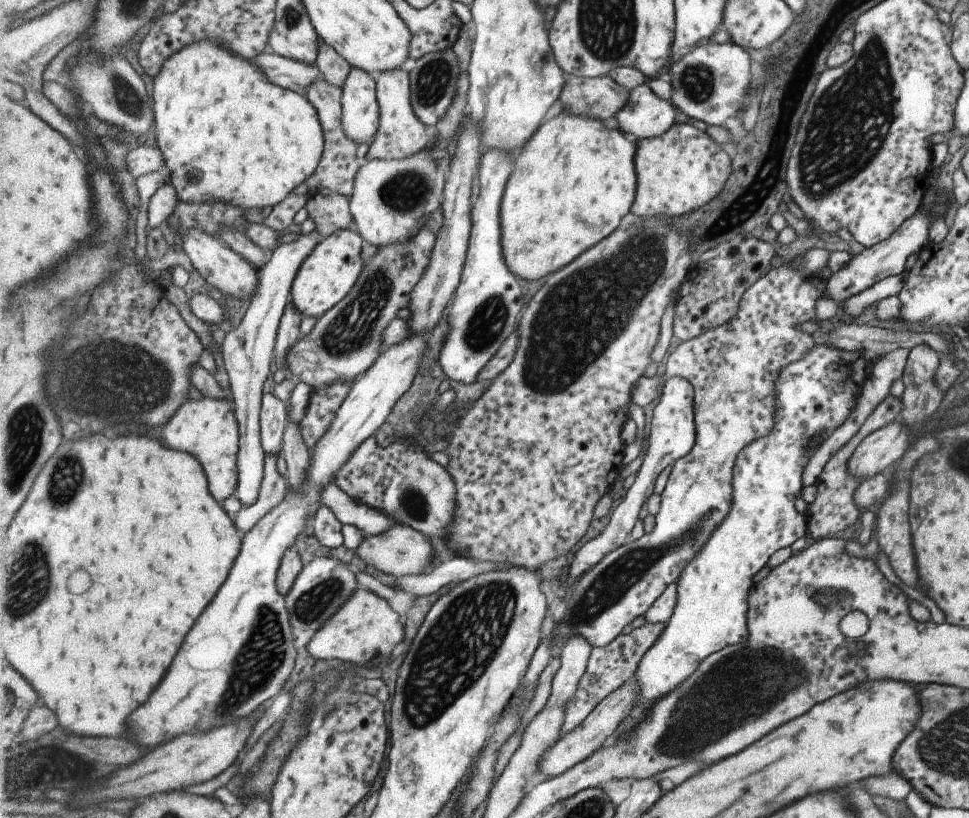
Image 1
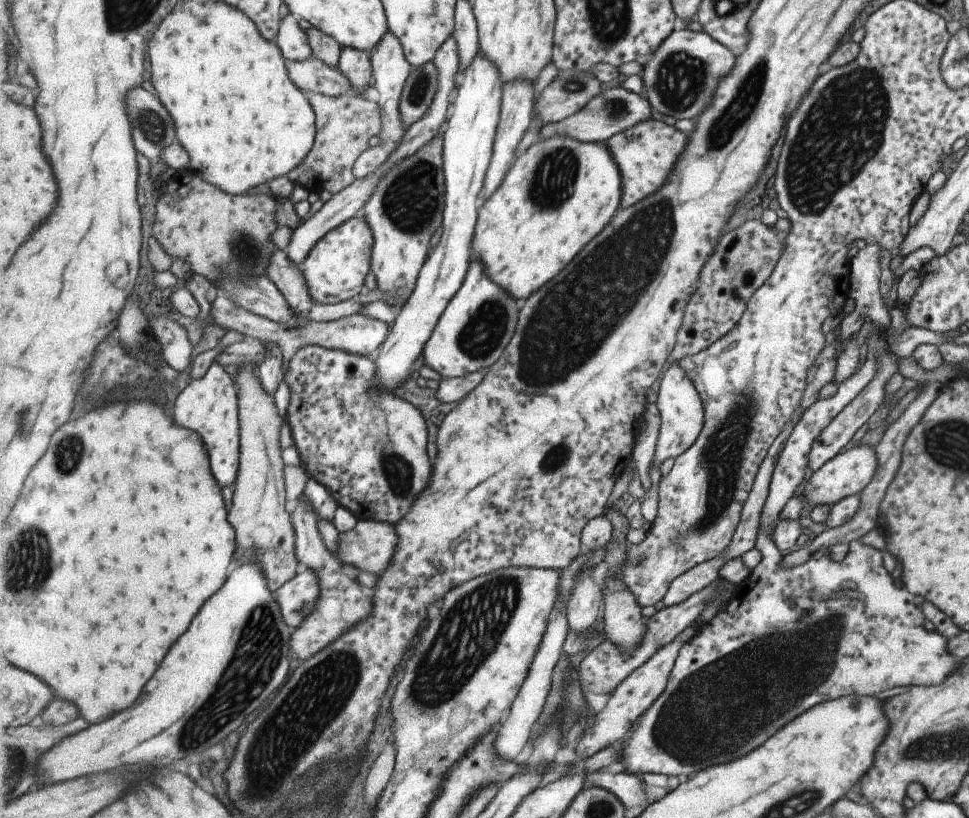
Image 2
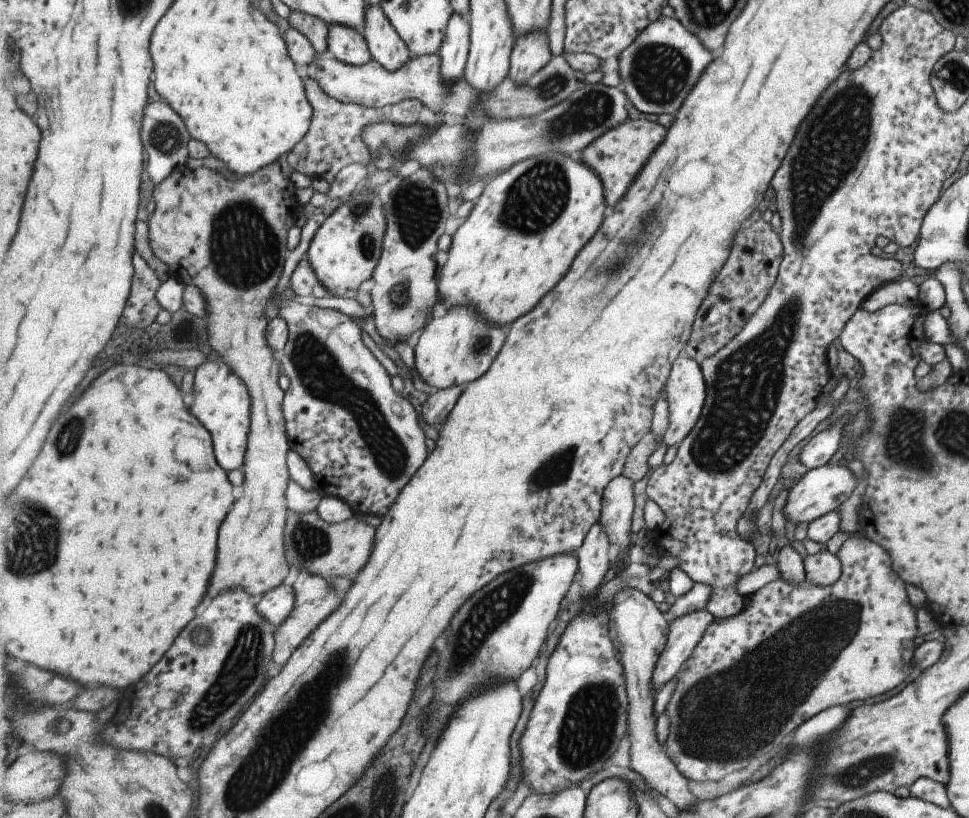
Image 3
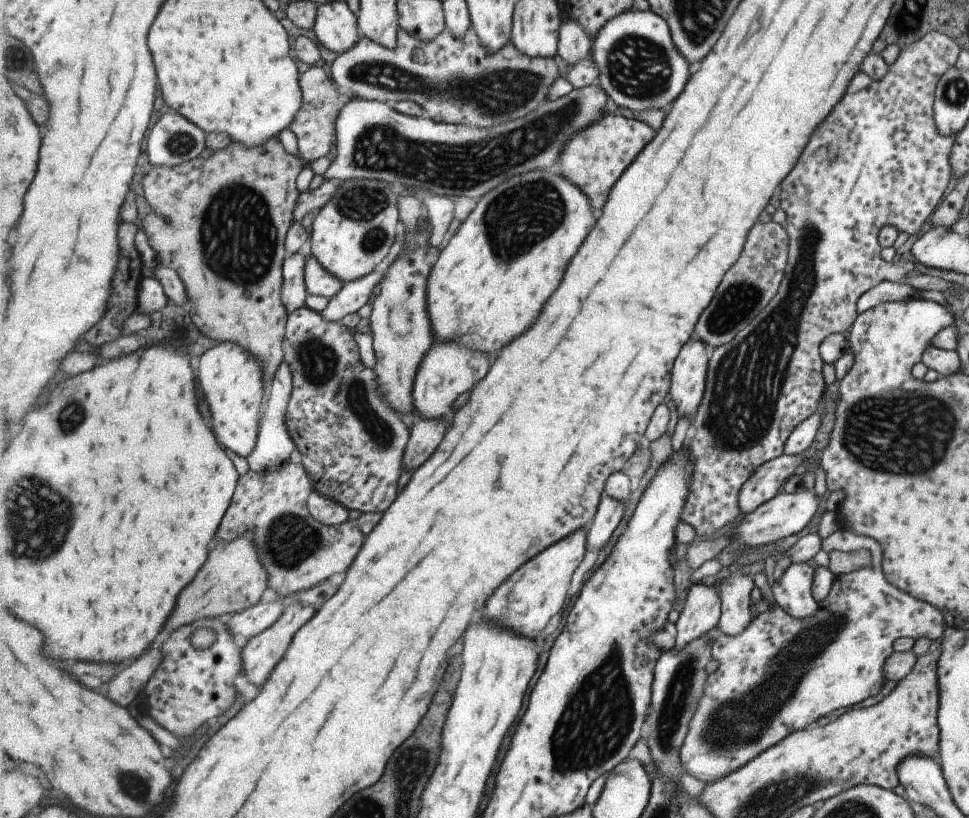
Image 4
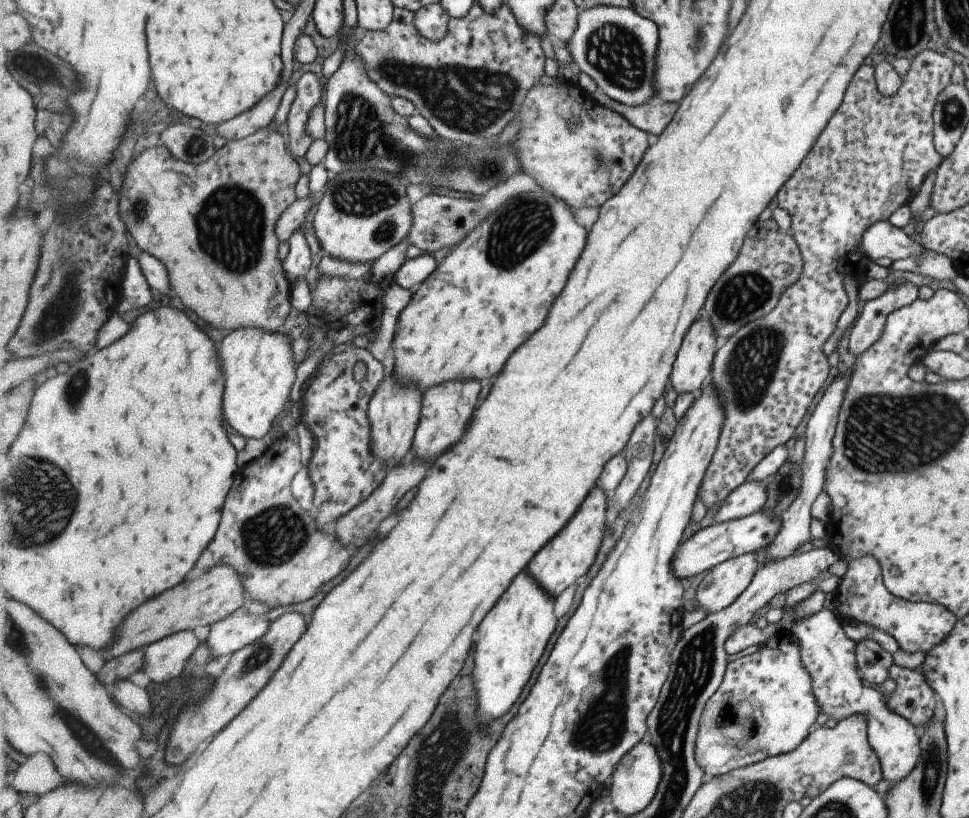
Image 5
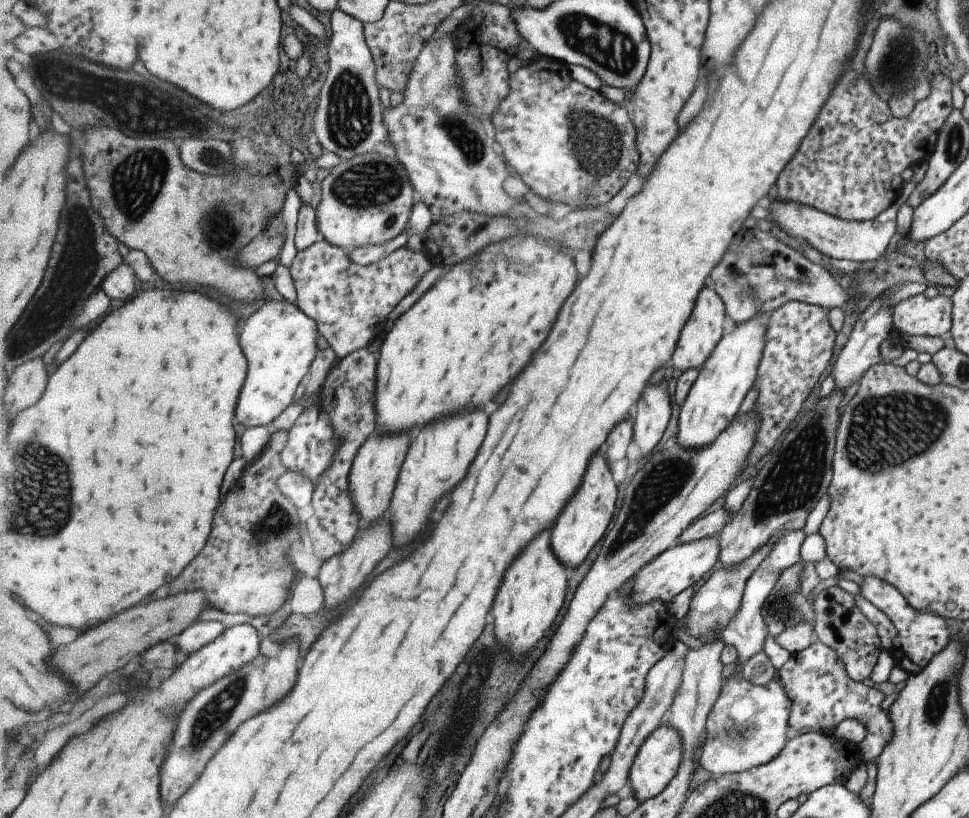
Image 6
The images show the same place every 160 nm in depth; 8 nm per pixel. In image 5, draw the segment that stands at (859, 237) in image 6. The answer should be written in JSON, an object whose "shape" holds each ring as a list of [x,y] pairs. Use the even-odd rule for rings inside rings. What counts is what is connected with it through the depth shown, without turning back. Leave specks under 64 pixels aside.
{"shape":[[[882,220],[870,224],[861,235],[858,250],[869,259],[869,262],[873,262],[883,256],[895,261],[909,255],[918,255],[925,248],[919,242],[909,239],[900,228],[890,225],[889,221]]]}

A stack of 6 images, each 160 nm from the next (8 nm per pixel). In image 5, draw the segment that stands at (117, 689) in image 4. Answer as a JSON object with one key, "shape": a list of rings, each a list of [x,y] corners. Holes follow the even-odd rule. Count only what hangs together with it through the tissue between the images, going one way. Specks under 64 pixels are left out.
{"shape":[[[193,630],[165,637],[146,648],[143,671],[155,682],[169,681],[187,668],[187,662],[201,646],[202,642]]]}

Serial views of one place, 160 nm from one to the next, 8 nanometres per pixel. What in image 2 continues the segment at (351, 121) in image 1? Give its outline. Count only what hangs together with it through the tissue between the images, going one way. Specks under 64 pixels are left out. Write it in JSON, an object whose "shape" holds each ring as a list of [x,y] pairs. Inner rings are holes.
{"shape":[[[342,46],[339,67],[349,77],[359,96],[367,87],[373,86],[373,56],[369,52]]]}

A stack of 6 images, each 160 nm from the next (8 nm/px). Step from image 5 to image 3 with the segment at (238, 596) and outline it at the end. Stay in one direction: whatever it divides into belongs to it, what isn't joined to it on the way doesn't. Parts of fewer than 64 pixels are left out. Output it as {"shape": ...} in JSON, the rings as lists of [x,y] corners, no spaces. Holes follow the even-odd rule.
{"shape":[[[278,161],[272,162],[265,168],[259,169],[256,173],[248,175],[237,175],[235,178],[227,178],[225,174],[219,174],[217,170],[207,168],[207,166],[200,166],[197,168],[189,168],[189,166],[180,166],[179,170],[175,169],[163,182],[156,184],[153,188],[153,205],[150,213],[149,220],[147,221],[149,232],[149,244],[152,252],[164,263],[169,266],[169,270],[172,276],[179,278],[182,283],[186,285],[195,285],[200,288],[201,292],[205,292],[205,298],[207,301],[206,308],[206,320],[208,322],[208,339],[210,345],[220,354],[220,358],[246,382],[250,395],[252,396],[252,426],[250,428],[249,440],[248,440],[248,452],[246,457],[245,466],[242,471],[245,481],[243,482],[243,496],[236,500],[236,504],[232,506],[231,512],[225,519],[225,526],[223,526],[223,532],[221,532],[221,550],[217,554],[217,570],[213,572],[213,582],[209,586],[209,594],[207,598],[219,597],[221,593],[225,593],[225,590],[233,590],[236,588],[242,588],[246,590],[250,595],[253,595],[256,599],[259,599],[265,593],[270,590],[276,589],[283,584],[283,580],[287,578],[289,574],[289,563],[286,559],[286,542],[285,542],[285,527],[289,510],[287,509],[287,498],[285,498],[285,490],[289,486],[290,472],[288,467],[288,452],[291,450],[288,439],[288,422],[284,413],[284,396],[285,391],[280,385],[280,376],[283,373],[283,366],[279,362],[279,358],[276,355],[276,350],[270,345],[268,341],[268,326],[270,323],[269,318],[265,316],[265,310],[267,306],[273,303],[274,306],[279,308],[280,298],[277,292],[277,286],[279,286],[279,280],[281,280],[281,274],[283,274],[283,264],[285,264],[285,258],[289,252],[288,250],[288,232],[297,224],[299,216],[301,216],[301,204],[297,202],[295,197],[295,186],[291,181],[291,178],[285,176],[283,168]],[[227,224],[227,234],[221,234],[219,226]]]}

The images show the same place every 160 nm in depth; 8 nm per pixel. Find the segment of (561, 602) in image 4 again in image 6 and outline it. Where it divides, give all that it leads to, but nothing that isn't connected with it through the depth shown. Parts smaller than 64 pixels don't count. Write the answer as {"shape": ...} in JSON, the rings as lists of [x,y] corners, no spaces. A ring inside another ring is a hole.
{"shape":[[[597,454],[593,462],[589,464],[581,490],[577,490],[577,494],[569,500],[569,506],[565,506],[565,512],[561,514],[561,518],[557,518],[557,524],[553,530],[553,550],[557,550],[557,556],[568,566],[569,570],[579,566],[589,556],[589,552],[595,548],[595,544],[603,541],[607,526],[611,524],[615,510],[617,510],[618,486],[607,458],[603,454]]]}

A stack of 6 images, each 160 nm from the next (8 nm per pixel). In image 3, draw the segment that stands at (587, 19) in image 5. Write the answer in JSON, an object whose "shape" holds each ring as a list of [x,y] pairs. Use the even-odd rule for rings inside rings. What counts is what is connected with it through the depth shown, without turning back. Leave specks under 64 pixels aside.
{"shape":[[[663,16],[625,47],[615,62],[620,65],[623,89],[632,105],[641,112],[659,116],[677,114],[685,94],[693,90],[703,70],[711,64],[711,52],[679,19]]]}

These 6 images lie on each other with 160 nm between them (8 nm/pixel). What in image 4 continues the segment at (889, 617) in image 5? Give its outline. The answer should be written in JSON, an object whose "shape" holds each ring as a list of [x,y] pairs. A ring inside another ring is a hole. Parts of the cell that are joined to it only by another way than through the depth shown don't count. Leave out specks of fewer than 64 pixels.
{"shape":[[[839,527],[822,541],[821,550],[826,553],[830,553],[831,551],[853,552],[853,550],[867,550],[870,554],[871,562],[869,566],[865,566],[865,568],[836,576],[827,596],[818,603],[817,610],[808,619],[793,618],[792,615],[789,615],[782,608],[774,604],[753,618],[752,625],[749,626],[743,634],[740,634],[739,637],[730,637],[725,633],[721,633],[717,636],[714,642],[714,659],[719,662],[719,668],[710,674],[696,715],[690,722],[690,731],[688,732],[684,747],[681,751],[683,764],[691,776],[699,780],[704,780],[707,784],[728,777],[732,772],[739,770],[742,766],[747,765],[748,762],[757,758],[764,750],[771,749],[773,745],[777,745],[785,737],[797,733],[801,728],[805,728],[807,724],[815,722],[817,718],[829,714],[831,710],[853,706],[853,704],[861,702],[863,698],[875,695],[882,687],[881,685],[884,681],[881,672],[882,662],[893,652],[891,644],[893,644],[896,638],[907,637],[915,641],[918,638],[927,637],[933,641],[942,636],[945,626],[942,622],[941,612],[939,612],[937,608],[897,590],[891,583],[885,580],[881,566],[882,550],[876,541],[869,537],[853,534],[851,531],[846,531]]]}

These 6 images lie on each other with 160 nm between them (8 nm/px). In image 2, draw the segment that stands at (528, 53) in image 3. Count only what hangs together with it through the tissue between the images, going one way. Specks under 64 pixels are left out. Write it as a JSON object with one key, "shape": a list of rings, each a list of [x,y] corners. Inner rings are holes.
{"shape":[[[516,78],[516,80],[504,84],[500,124],[496,134],[492,164],[489,167],[484,182],[483,200],[485,201],[481,202],[481,204],[485,204],[486,200],[501,186],[506,174],[517,160],[517,158],[515,159],[515,156],[519,155],[517,154],[517,146],[519,146],[521,138],[525,136],[525,132],[529,130],[531,125],[531,114],[534,112],[533,98],[535,98],[535,84],[528,78]]]}

